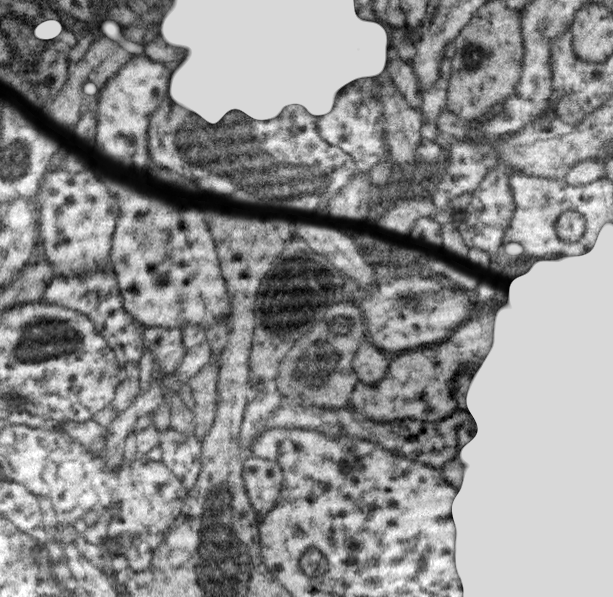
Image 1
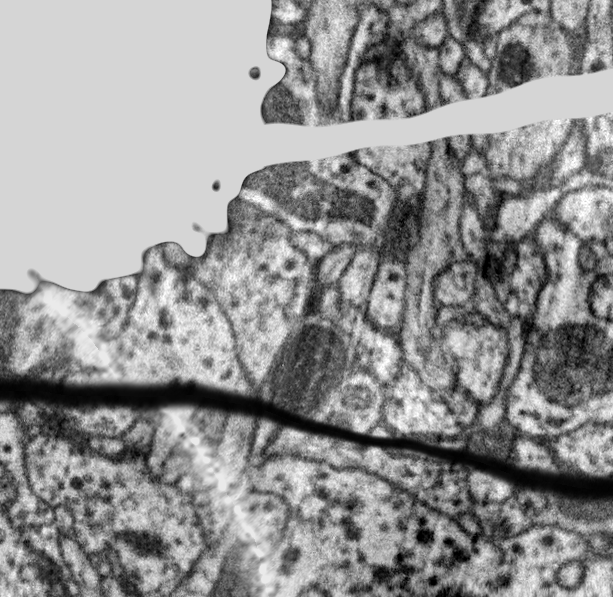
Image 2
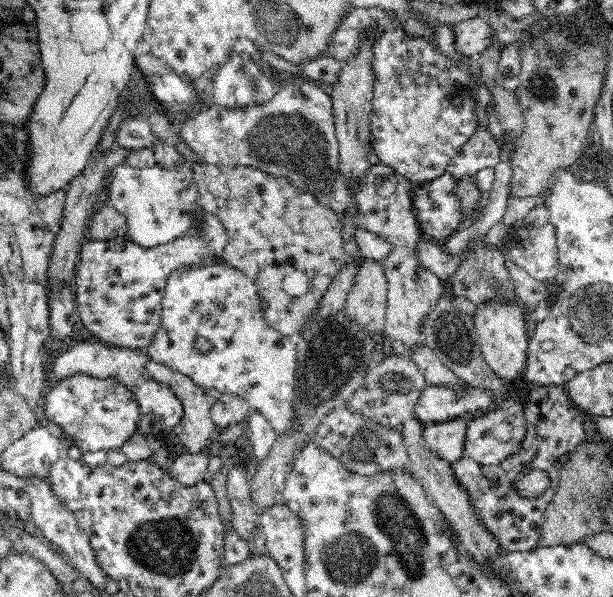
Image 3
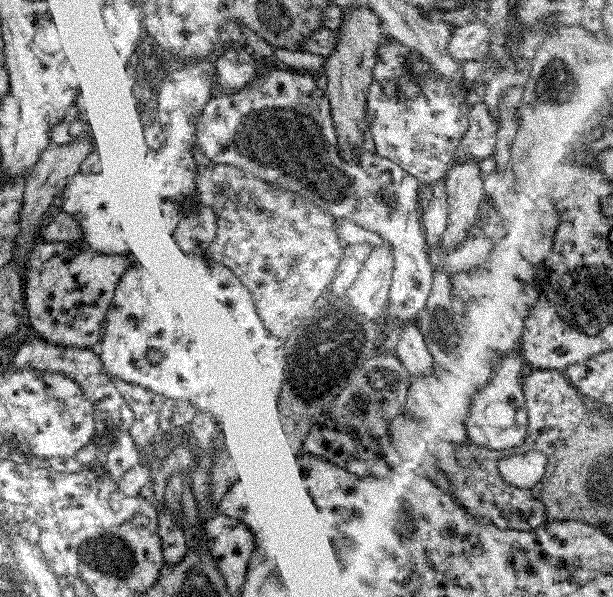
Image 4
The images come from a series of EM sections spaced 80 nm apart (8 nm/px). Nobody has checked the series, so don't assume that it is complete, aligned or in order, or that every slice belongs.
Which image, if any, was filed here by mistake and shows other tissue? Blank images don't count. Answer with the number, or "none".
none

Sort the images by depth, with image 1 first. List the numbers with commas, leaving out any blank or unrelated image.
1, 2, 4, 3

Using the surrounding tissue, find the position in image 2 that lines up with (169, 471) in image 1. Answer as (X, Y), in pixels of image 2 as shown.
(191, 511)

